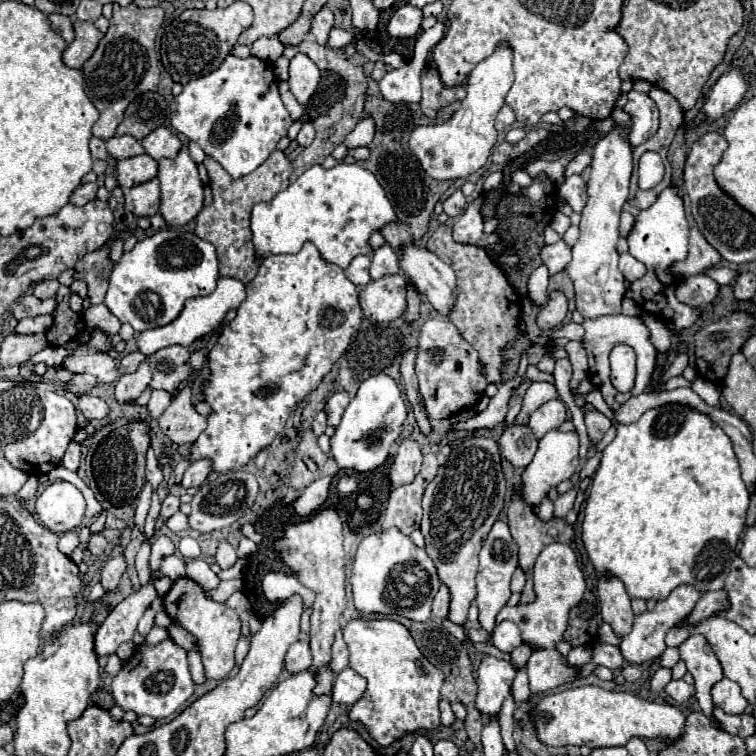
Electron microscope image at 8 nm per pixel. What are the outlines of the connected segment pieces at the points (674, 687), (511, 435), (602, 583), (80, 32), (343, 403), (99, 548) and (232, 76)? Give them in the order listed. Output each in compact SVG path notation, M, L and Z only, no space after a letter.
M671 680L665 686L665 692L675 700L675 702L685 702L689 696L693 696L693 686L689 686L685 680Z
M513 424L505 428L503 436L499 438L499 446L503 456L515 466L515 468L527 468L533 460L533 454L537 452L537 438L527 426Z
M613 574L599 576L597 596L599 596L599 602L601 602L603 620L609 622L611 628L619 636L625 636L631 630L633 612L631 612L631 600L629 600L621 580Z
M75 20L73 26L75 26L75 40L65 48L63 62L69 68L83 68L83 64L95 52L95 48L97 48L99 40L103 38L103 34L101 34L101 30L95 28L93 22Z
M345 390L335 392L335 394L327 400L327 404L325 404L327 424L331 424L331 426L339 426L341 416L343 416L343 412L345 412L349 400L351 400L351 396L349 396L349 392L345 392Z
M93 534L89 544L87 544L87 550L95 556L101 556L105 552L105 546L107 546L107 540L101 536L101 534Z
M229 54L215 72L185 84L183 92L171 102L169 112L171 126L197 142L233 178L247 176L261 166L293 124L279 98L271 64L255 56L237 58L235 54Z

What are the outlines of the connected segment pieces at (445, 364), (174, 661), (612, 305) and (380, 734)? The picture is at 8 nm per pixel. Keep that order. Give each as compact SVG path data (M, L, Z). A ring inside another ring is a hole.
M431 318L421 326L415 372L429 418L447 418L465 408L473 408L487 388L475 348L445 318Z
M135 632L135 654L123 662L121 672L113 678L111 694L115 702L123 710L133 710L139 716L147 714L151 718L167 718L173 712L177 712L187 698L193 694L193 680L187 666L187 650L177 646L171 638L165 638L163 642L149 646L145 636Z
M613 110L611 114L621 128L611 130L593 148L593 162L589 174L589 200L581 212L581 236L573 246L573 260L567 264L567 272L573 280L577 294L577 310L583 318L597 318L603 314L619 314L621 300L627 290L625 276L619 272L619 254L615 244L619 240L619 214L629 196L629 178L633 170L631 146L625 140L629 116L623 110Z
M355 618L345 624L343 636L349 648L351 668L367 678L363 698L349 710L351 720L363 722L381 746L389 746L407 732L433 730L439 726L439 690L443 686L443 672L419 652L415 640L401 622L389 618Z

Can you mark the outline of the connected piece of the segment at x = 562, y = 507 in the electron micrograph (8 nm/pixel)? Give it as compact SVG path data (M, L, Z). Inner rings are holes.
M571 488L569 492L557 496L557 500L555 500L555 516L557 516L557 518L565 518L565 514L573 508L575 496L577 496L577 490L575 490L575 488Z

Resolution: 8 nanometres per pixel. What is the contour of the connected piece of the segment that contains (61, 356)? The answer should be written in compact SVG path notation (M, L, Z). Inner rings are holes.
M47 346L41 352L37 352L37 356L31 358L33 364L43 362L47 368L57 368L63 364L65 358L69 358L73 354L73 348L65 348L65 346Z

